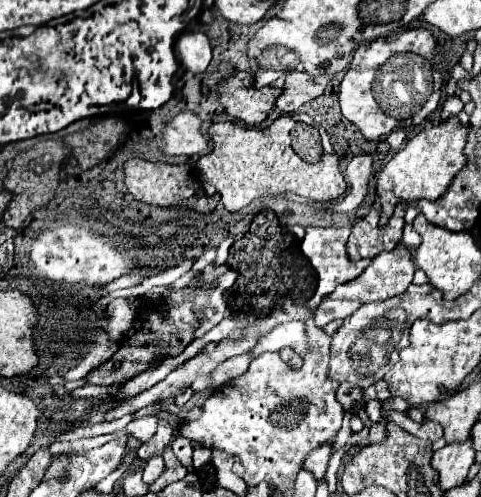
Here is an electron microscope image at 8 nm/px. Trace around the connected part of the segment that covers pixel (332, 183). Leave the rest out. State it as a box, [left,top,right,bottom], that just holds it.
[195,113,347,212]

